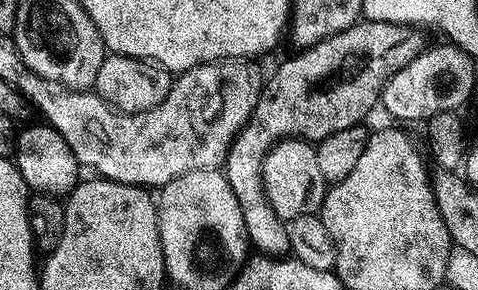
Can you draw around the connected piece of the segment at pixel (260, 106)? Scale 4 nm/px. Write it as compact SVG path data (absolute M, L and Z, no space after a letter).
M358 21L352 27L343 29L339 33L335 33L331 37L327 37L323 41L319 41L313 47L306 47L298 50L298 55L293 55L290 59L285 59L273 71L273 76L265 83L265 88L260 88L259 94L256 96L253 112L238 134L234 137L233 143L229 147L229 153L226 156L223 164L223 173L227 177L227 181L231 185L231 189L235 193L235 201L239 201L239 209L243 213L243 225L245 232L249 238L249 246L258 256L268 257L270 259L279 259L290 254L289 238L287 237L287 223L286 220L281 219L275 213L275 209L271 209L269 198L261 185L261 161L264 158L267 148L271 147L276 141L280 141L286 137L300 137L306 141L320 141L327 138L331 133L339 133L339 129L347 129L348 127L358 126L362 122L361 118L368 113L374 106L378 106L381 91L385 87L385 83L398 71L403 69L403 65L407 65L418 55L423 49L423 42L421 43L421 35L416 26L406 25L403 23L370 23L368 21Z

